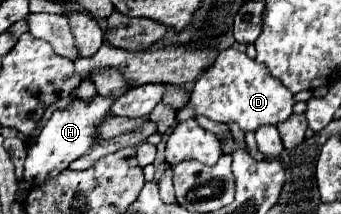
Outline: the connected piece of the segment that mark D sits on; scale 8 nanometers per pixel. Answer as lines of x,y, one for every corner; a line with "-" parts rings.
230,48
222,50
216,64
196,80
190,106
178,110
176,118
186,120
202,114
214,122
236,122
244,132
256,132
258,126
288,120
294,104
294,94
280,80
276,80
266,66
260,66
244,52

